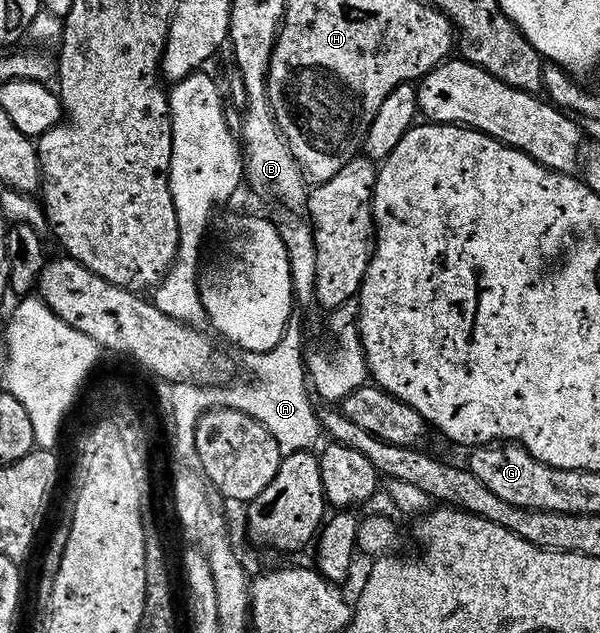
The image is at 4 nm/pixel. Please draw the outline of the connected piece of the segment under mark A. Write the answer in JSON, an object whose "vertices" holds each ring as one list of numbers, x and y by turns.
{"vertices":[[294,310,287,323,282,342,269,352,244,350,240,361,254,368,254,378,258,378,258,390,264,390,264,418,259,421,266,425,278,442,279,452,285,456,295,456,309,451,322,436,319,413,314,412,310,402,310,382,305,366,304,318,300,311]]}

